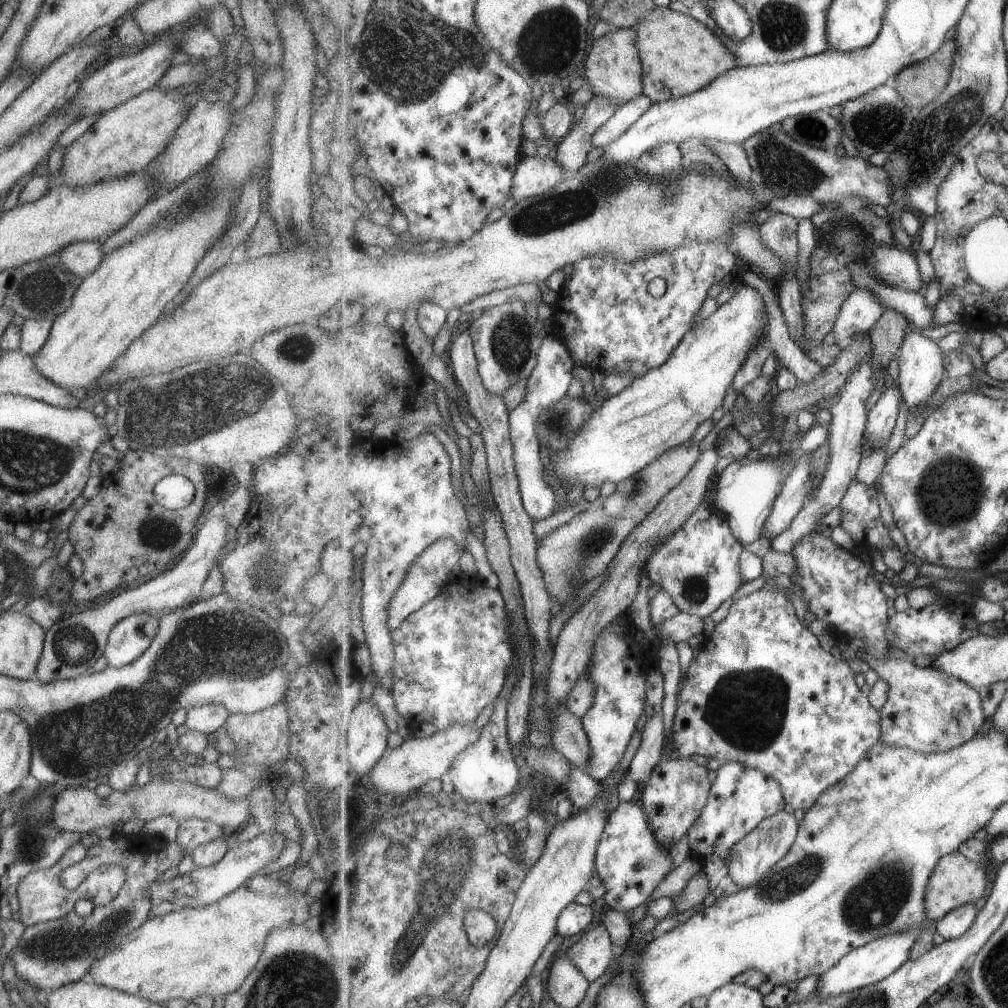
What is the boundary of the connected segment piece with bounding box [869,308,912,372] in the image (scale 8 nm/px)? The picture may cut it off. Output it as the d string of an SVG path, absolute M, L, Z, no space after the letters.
M891 308L885 309L883 316L869 332L875 338L871 360L877 372L889 368L893 358L899 355L906 334L911 329L907 316Z

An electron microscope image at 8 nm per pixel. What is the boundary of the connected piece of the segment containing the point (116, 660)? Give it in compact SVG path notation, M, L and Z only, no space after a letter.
M151 612L129 614L109 631L103 656L115 668L129 664L153 640L159 619Z

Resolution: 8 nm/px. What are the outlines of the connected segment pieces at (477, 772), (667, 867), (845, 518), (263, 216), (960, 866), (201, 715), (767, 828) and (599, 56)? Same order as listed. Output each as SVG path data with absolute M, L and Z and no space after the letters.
M515 667L511 668L511 676L499 694L495 704L494 712L490 716L488 723L481 729L483 734L479 742L471 744L464 750L451 764L448 770L448 777L457 792L466 802L473 802L475 805L493 803L503 796L515 792L519 784L519 766L515 764L515 758L511 754L511 742L508 734L508 710L511 704L511 694L517 682Z
M633 799L621 801L609 817L595 861L598 878L605 887L606 904L633 916L653 902L653 892L675 868L675 862L668 853L669 849L655 838L655 830L651 828L643 807L633 802Z
M857 477L842 500L841 527L863 551L878 548L882 552L895 548L891 530L883 524L881 518L881 502L877 498L877 488L859 482Z
M267 209L260 212L255 226L250 230L243 245L245 247L243 254L247 259L259 258L279 250L281 240L275 230L275 222L271 220Z
M955 851L943 856L927 884L927 896L925 896L925 908L927 919L935 922L945 918L954 908L963 904L975 904L987 890L987 874L979 862L971 860L961 851Z
M220 704L199 705L186 710L184 725L189 730L208 735L224 726L229 713Z
M781 811L763 820L751 834L747 834L743 840L739 840L739 844L731 847L726 860L729 868L728 876L737 884L739 890L749 888L757 880L761 880L775 866L775 863L778 863L791 850L799 827L800 824L793 814Z
M638 25L623 27L616 31L609 31L605 36L592 42L589 58L583 64L580 74L589 81L593 95L605 94L609 100L621 106L644 93L643 63L637 46L637 30L639 30Z

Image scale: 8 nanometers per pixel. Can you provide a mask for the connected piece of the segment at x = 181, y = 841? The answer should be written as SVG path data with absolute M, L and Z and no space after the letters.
M185 819L178 821L175 842L188 852L205 842L220 838L223 830L207 819Z

